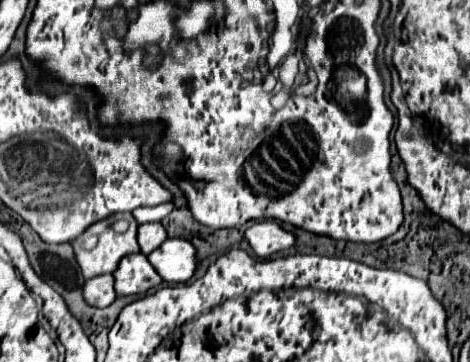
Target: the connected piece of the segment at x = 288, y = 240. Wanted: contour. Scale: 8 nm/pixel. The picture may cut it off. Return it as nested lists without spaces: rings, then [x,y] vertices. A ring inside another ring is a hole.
[[[256,222],[244,232],[244,238],[260,258],[286,250],[296,240],[290,232],[278,228],[276,222]]]

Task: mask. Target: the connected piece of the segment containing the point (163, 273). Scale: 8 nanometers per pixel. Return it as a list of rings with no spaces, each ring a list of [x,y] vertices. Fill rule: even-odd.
[[[168,238],[160,248],[148,254],[150,264],[156,268],[164,282],[188,282],[196,268],[196,250],[182,238]]]

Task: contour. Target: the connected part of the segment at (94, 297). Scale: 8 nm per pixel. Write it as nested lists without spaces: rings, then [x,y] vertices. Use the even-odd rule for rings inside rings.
[[[104,274],[104,276],[96,276],[96,278],[86,280],[86,284],[84,284],[84,300],[90,306],[96,306],[96,308],[110,306],[116,300],[114,276]]]

